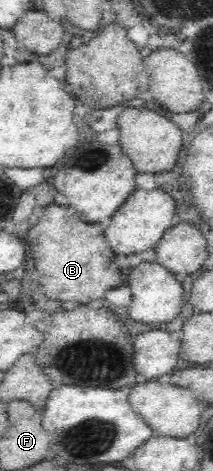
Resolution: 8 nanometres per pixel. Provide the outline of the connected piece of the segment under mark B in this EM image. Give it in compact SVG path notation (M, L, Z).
M50 205L44 215L29 229L24 239L36 239L30 243L40 285L46 291L46 297L60 299L66 306L89 304L93 299L104 297L112 287L118 287L126 281L116 263L110 245L104 237L105 230L98 223L82 221L78 213L66 205Z

